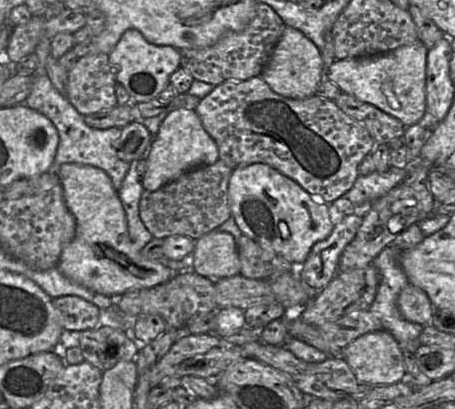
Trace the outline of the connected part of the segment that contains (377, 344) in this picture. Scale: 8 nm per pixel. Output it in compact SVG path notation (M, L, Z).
M366 333L343 350L343 358L361 383L391 385L404 379L402 349L391 333Z

